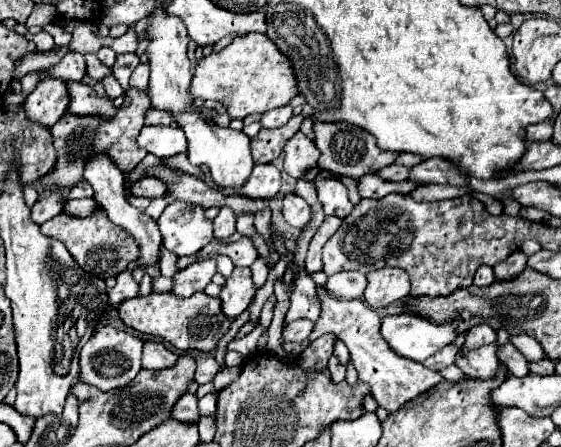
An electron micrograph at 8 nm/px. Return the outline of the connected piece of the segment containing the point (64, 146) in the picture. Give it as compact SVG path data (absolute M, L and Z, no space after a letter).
M130 88L124 94L124 98L126 98L124 106L118 110L114 120L110 120L110 122L102 122L100 118L90 118L90 116L64 114L52 126L54 148L58 150L58 162L56 162L56 168L40 180L42 184L54 184L60 188L76 186L82 180L84 162L96 152L108 154L120 166L120 170L132 170L144 160L146 150L136 144L136 138L144 126L144 116L150 108L150 98L148 98L146 90L136 90L136 88Z

